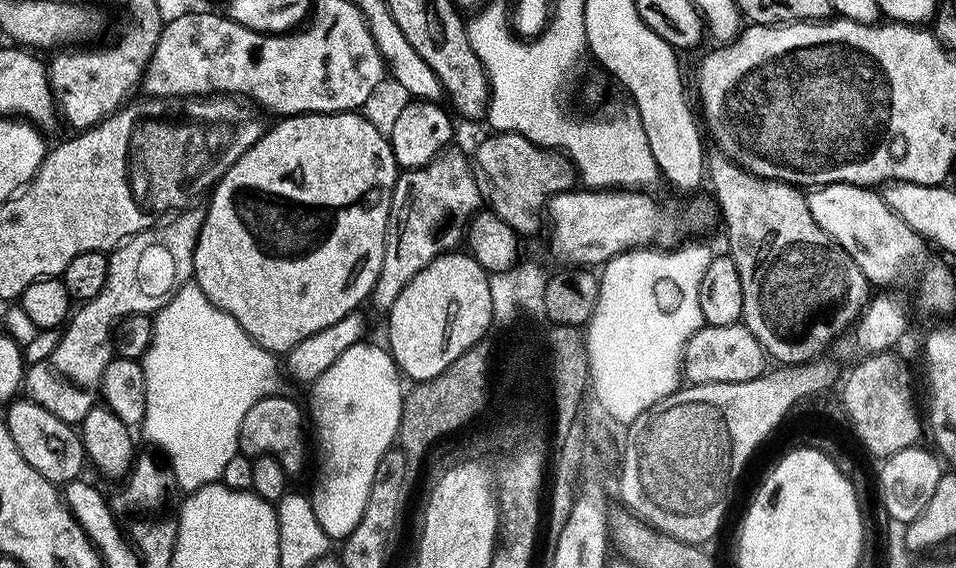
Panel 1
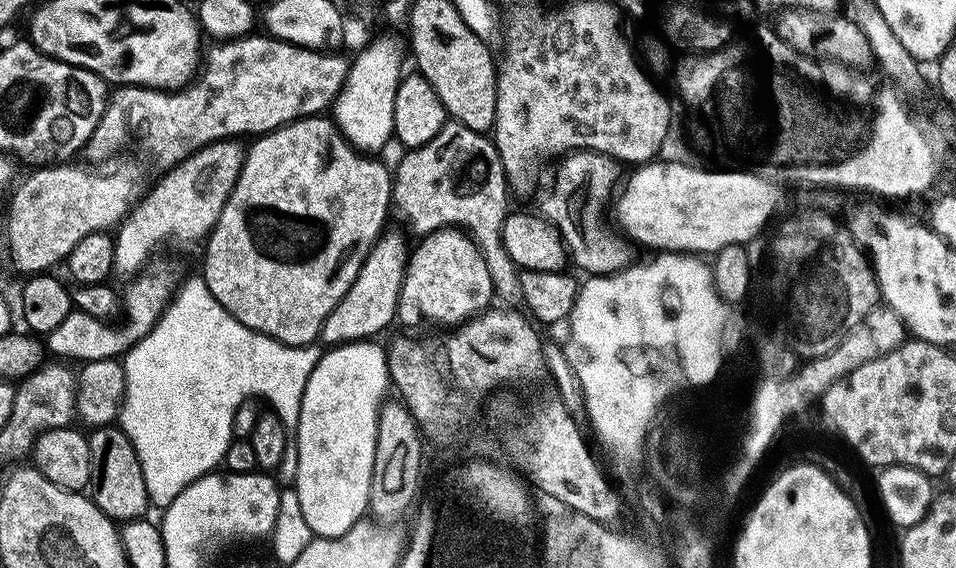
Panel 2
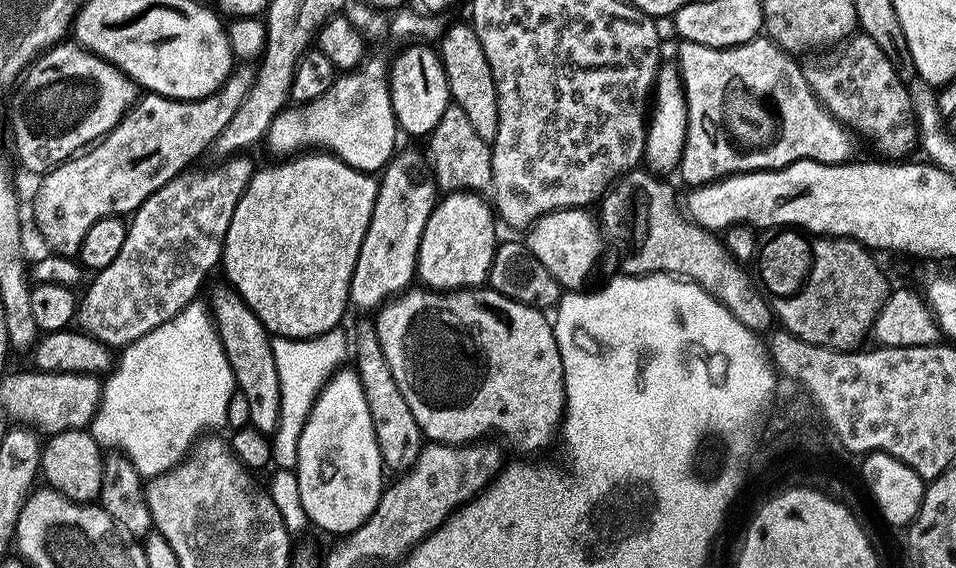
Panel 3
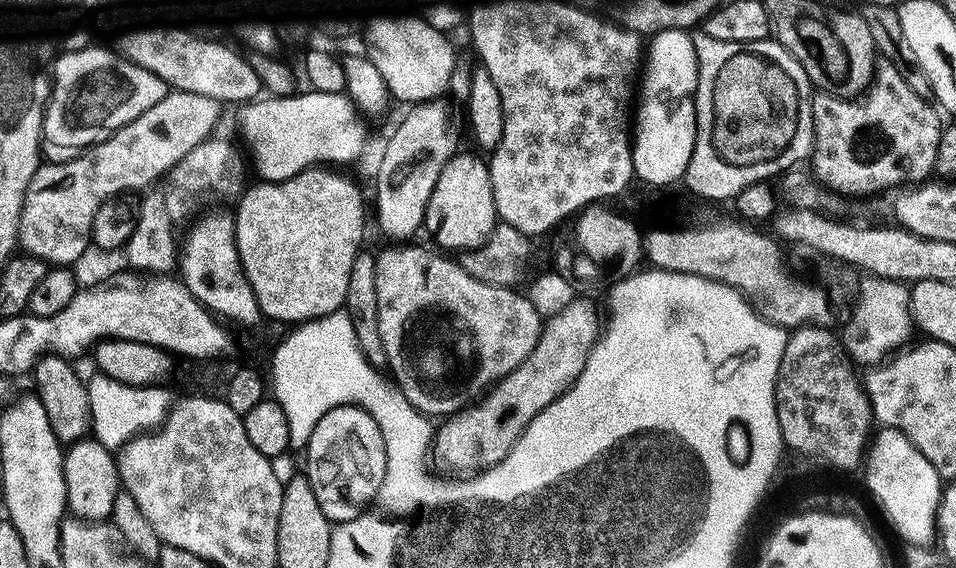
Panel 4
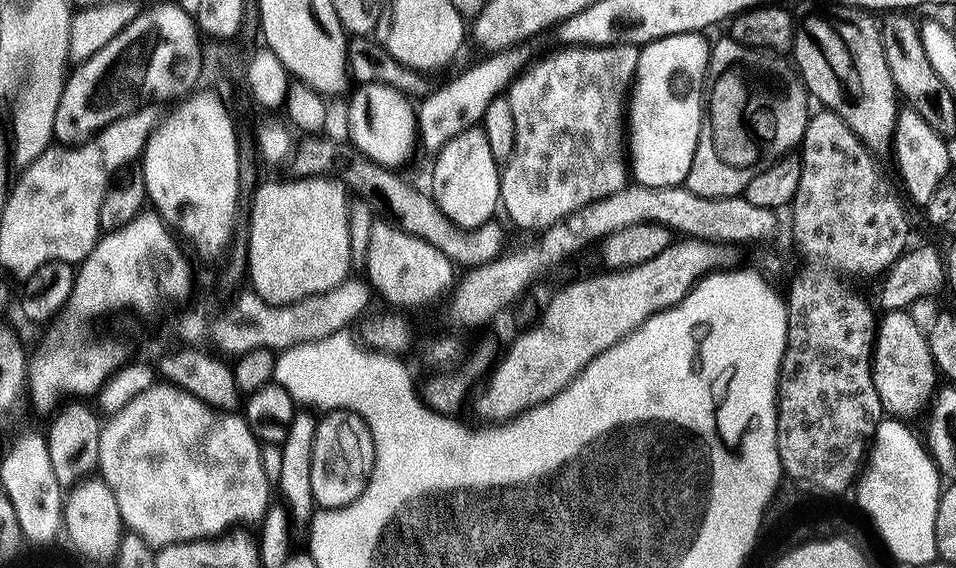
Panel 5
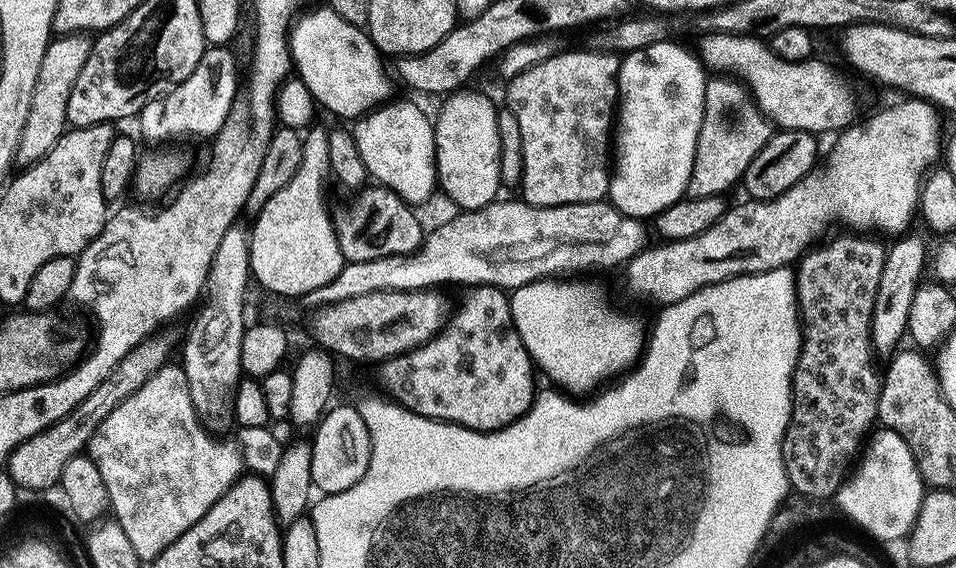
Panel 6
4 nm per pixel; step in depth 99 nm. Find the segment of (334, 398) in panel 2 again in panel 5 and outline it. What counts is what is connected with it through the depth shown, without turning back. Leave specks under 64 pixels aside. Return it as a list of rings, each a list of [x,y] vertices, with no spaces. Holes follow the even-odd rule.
[[[330,412],[319,421],[313,450],[313,498],[321,509],[345,508],[366,490],[376,465],[376,443],[361,416]]]

